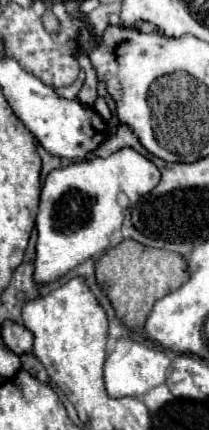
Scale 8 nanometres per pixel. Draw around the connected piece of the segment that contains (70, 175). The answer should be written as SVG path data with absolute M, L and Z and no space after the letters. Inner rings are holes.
M122 148L114 152L108 158L92 158L92 160L80 160L72 162L64 168L52 170L42 188L42 198L40 198L40 210L36 216L36 230L38 230L38 240L36 240L36 260L34 260L34 276L32 280L38 286L56 282L58 278L66 276L72 268L78 264L86 262L88 258L100 256L112 240L112 234L120 230L122 220L126 210L144 194L148 194L156 184L160 182L160 170L144 156L140 156L132 148Z

